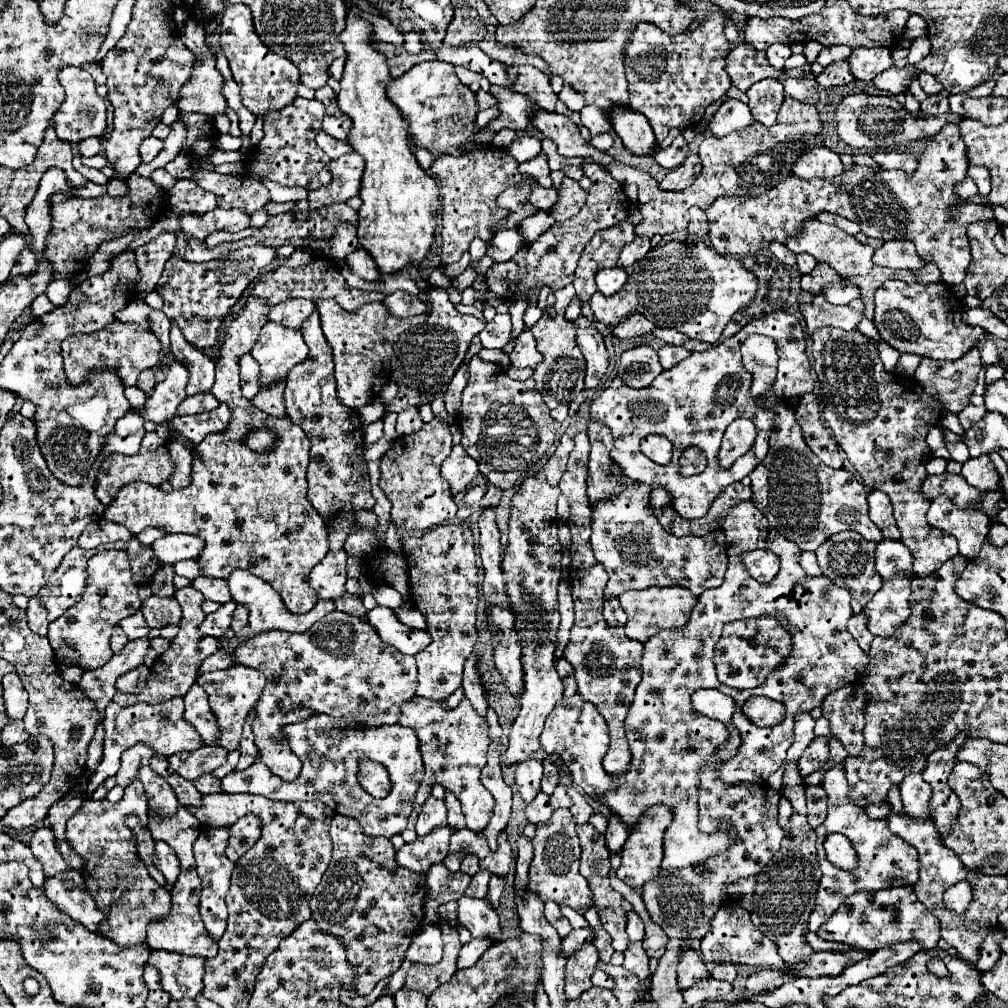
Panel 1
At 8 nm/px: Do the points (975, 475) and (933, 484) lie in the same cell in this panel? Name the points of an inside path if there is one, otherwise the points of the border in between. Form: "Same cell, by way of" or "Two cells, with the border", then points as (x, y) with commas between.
Two cells, with the border (961, 474), (963, 475), (963, 478), (966, 479), (966, 481), (972, 487), (975, 487), (975, 490), (978, 490), (980, 493), (1001, 489)

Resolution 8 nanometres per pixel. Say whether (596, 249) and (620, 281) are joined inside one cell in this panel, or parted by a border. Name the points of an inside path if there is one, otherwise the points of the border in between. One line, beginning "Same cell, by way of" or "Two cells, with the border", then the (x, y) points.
Two cells, with the border (597, 290), (596, 275), (598, 274), (598, 271), (607, 268), (614, 268), (617, 266)

